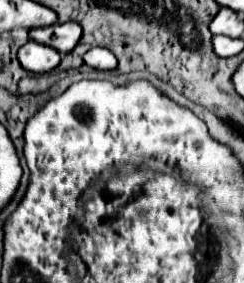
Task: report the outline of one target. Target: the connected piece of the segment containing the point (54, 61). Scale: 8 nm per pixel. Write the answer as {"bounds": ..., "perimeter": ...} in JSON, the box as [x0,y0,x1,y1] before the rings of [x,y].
{"bounds":[19,41,59,73],"perimeter":[[[27,41],[19,49],[19,61],[27,71],[47,73],[59,65],[59,51],[35,41]]]}

